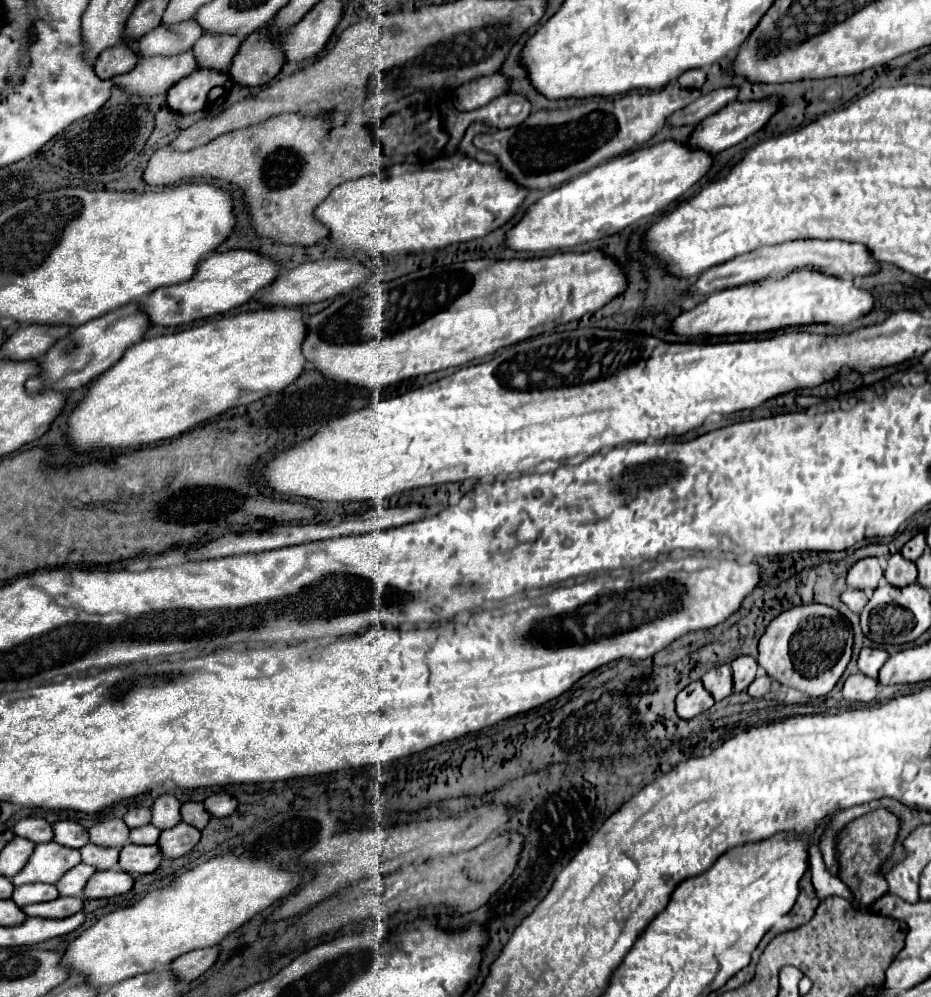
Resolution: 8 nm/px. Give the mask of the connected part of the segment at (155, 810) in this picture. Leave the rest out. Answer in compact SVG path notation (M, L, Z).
M160 795L152 805L152 825L160 831L178 825L182 821L180 807L182 803L174 795Z

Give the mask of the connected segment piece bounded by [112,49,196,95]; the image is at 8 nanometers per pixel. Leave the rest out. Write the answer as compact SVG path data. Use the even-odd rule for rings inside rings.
M188 49L176 57L142 57L130 73L118 75L112 81L126 93L154 95L166 93L176 81L190 75L192 69L196 69L196 57Z

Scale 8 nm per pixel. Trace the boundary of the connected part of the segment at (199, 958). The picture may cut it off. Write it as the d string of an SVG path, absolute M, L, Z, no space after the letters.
M218 945L206 947L206 949L196 949L196 951L190 951L182 957L178 957L176 961L172 961L170 969L180 981L192 981L192 979L200 977L202 973L206 973L216 963L218 955L220 955Z

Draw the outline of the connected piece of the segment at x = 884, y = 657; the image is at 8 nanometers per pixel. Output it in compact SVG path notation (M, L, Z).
M872 647L862 649L860 659L858 659L858 669L868 677L878 677L878 671L888 661L888 657L890 657L890 653L886 649L882 649L882 647L878 647L878 649L872 649Z

